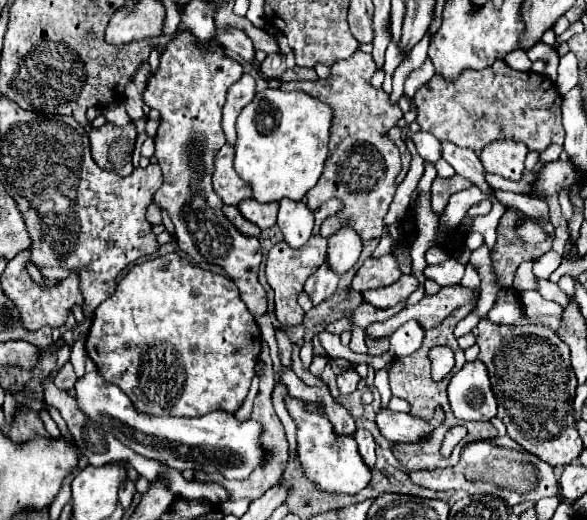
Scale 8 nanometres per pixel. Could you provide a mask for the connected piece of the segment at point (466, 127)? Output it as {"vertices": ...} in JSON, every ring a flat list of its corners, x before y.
{"vertices":[[495,60,493,66,485,70,467,70,461,74,461,78,447,82,441,76,433,76,427,84,423,84,415,92,415,104,419,108,417,124,421,132,433,134,437,140,449,140,461,148,471,148,473,152,481,152,487,144,495,140,519,140,525,142,529,150,545,150,551,142,563,144,565,130,561,124,561,94,555,88,555,84,535,72,521,72,509,68,503,60]]}

